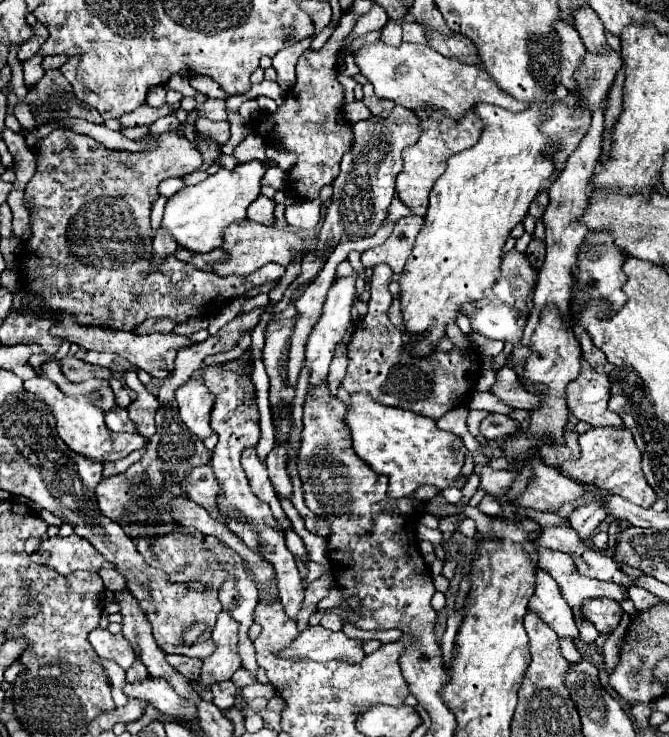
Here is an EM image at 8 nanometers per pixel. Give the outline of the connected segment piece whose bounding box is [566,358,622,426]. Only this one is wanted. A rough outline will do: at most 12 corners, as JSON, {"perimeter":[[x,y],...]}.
{"perimeter":[[584,358],[568,384],[570,412],[592,426],[622,426],[608,412],[611,384]]}

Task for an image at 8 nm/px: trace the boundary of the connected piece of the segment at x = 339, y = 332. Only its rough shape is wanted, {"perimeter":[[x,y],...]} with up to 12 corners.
{"perimeter":[[360,272],[336,278],[306,342],[310,386],[328,374],[350,326]]}

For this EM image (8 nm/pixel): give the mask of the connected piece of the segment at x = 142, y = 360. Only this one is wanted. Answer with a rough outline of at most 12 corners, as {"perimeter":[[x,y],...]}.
{"perimeter":[[62,316],[54,336],[114,352],[166,378],[166,354],[192,346],[174,332],[144,334],[80,326]]}

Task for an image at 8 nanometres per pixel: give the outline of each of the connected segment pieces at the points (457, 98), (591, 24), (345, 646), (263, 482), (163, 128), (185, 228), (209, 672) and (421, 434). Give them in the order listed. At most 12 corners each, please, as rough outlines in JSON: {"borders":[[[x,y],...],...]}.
{"borders":[[[428,44],[352,56],[376,96],[460,118],[478,102],[524,110],[484,70]],[[590,6],[574,12],[588,52],[606,52],[604,24]],[[322,625],[309,626],[280,658],[364,658],[362,642]],[[256,448],[242,452],[242,468],[250,486],[284,524],[286,518],[280,498],[270,482],[266,462],[258,458]],[[174,114],[150,124],[150,134],[162,134],[178,128]],[[260,160],[218,170],[166,202],[180,248],[222,248],[260,196]],[[220,612],[196,692],[240,668],[238,624]],[[350,394],[354,452],[392,498],[466,484],[462,438]]]}

